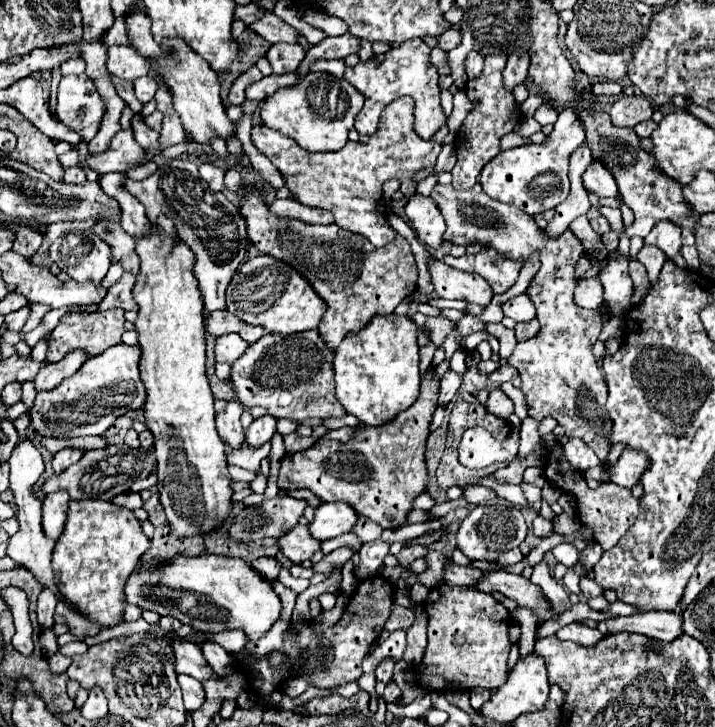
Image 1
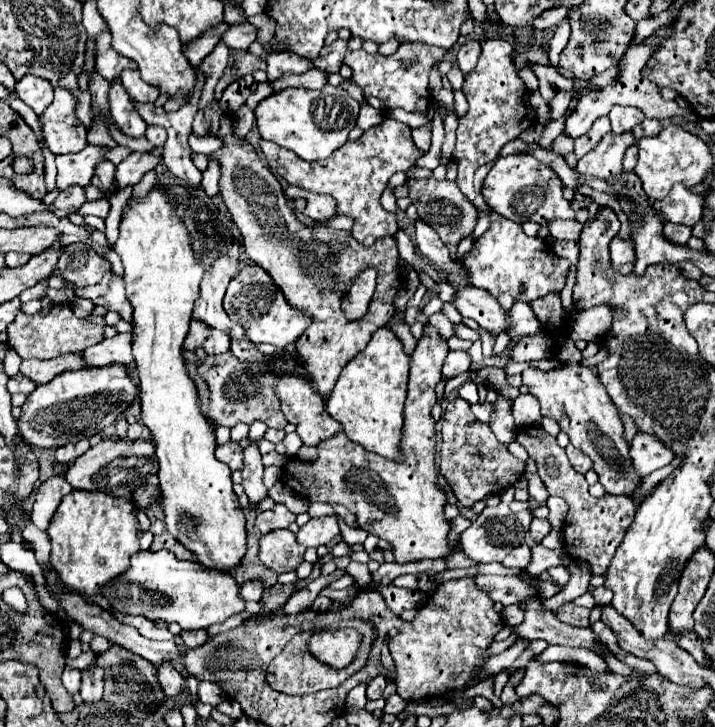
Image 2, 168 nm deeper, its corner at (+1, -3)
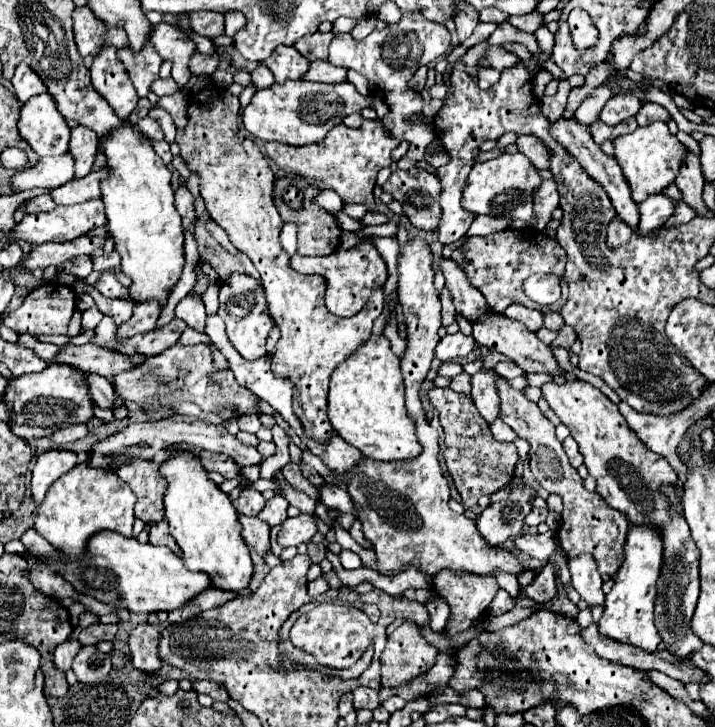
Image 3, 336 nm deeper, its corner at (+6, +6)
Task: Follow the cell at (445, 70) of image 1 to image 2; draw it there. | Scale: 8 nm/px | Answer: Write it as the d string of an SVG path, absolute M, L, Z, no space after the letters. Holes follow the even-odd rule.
M456 62L453 64L452 68L447 73L446 77L447 77L448 81L451 83L452 88L454 90L462 89L464 76Z

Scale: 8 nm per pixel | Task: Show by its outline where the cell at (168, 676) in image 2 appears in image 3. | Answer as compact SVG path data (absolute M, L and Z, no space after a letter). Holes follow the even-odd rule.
M140 624L130 632L130 652L132 652L132 664L134 668L154 674L162 668L164 662L160 662L158 656L158 642L160 632L156 626Z

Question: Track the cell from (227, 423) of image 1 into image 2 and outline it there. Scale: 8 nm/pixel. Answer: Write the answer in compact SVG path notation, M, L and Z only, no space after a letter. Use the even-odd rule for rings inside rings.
M231 441L227 445L219 445L215 455L217 455L219 461L229 465L231 471L241 471L241 467L243 467L243 449L239 447L237 441Z

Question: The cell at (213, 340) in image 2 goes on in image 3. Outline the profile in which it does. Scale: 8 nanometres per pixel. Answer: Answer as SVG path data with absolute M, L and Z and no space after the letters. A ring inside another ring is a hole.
M188 294L178 306L176 306L176 316L182 318L190 328L204 332L206 328L206 310L204 304L196 298L196 294Z

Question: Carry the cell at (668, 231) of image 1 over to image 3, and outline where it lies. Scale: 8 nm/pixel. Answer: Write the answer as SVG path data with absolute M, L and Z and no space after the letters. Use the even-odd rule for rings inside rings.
M678 202L678 208L676 208L676 214L672 214L672 218L668 218L668 222L664 224L666 228L676 228L680 224L686 224L694 218L692 214L692 208L690 206L684 206L684 202Z

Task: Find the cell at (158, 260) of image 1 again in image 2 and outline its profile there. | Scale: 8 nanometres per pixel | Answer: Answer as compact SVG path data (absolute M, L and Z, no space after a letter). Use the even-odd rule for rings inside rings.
M161 179L155 181L153 189L143 199L129 199L123 207L119 239L113 245L113 251L121 257L125 267L125 289L129 295L129 303L133 307L133 357L139 373L139 389L141 389L141 419L149 427L151 437L157 441L157 457L159 457L159 487L163 497L163 511L169 533L187 547L195 561L207 569L217 571L233 571L241 565L241 559L247 551L245 545L245 515L239 507L237 495L233 493L231 471L225 463L215 459L215 431L199 409L199 397L195 383L189 379L183 363L183 341L189 331L193 303L199 295L199 283L203 277L203 267L197 263L195 253L191 251L191 237L181 223L181 217L173 211Z

